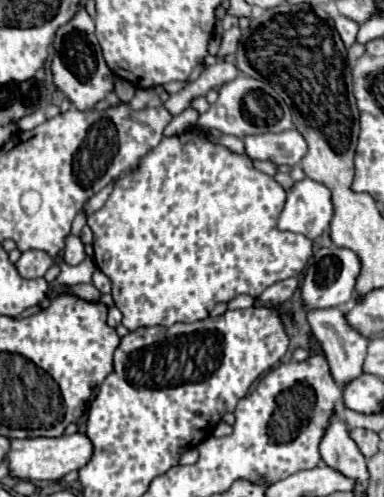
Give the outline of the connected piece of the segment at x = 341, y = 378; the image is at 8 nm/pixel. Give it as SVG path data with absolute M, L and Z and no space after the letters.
M338 308L308 312L308 324L310 324L314 336L322 344L322 350L324 350L324 354L328 358L330 372L332 372L336 384L346 386L352 380L356 380L358 376L362 376L362 362L364 362L368 342L366 342L366 338L362 334L358 334L356 330L352 330L352 326L348 326L346 316Z

